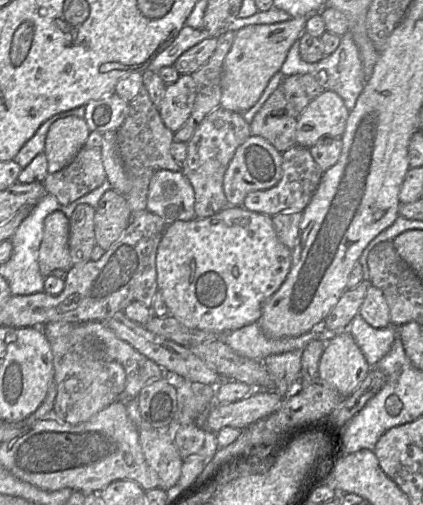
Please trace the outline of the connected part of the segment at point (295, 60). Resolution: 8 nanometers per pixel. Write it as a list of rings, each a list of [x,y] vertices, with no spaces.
[[[349,31],[340,37],[340,43],[333,53],[324,56],[321,60],[315,63],[307,63],[301,59],[297,39],[289,49],[279,72],[285,77],[303,74],[316,76],[326,91],[335,92],[343,100],[348,111],[351,111],[354,108],[356,100],[362,92],[366,81],[358,48]]]

